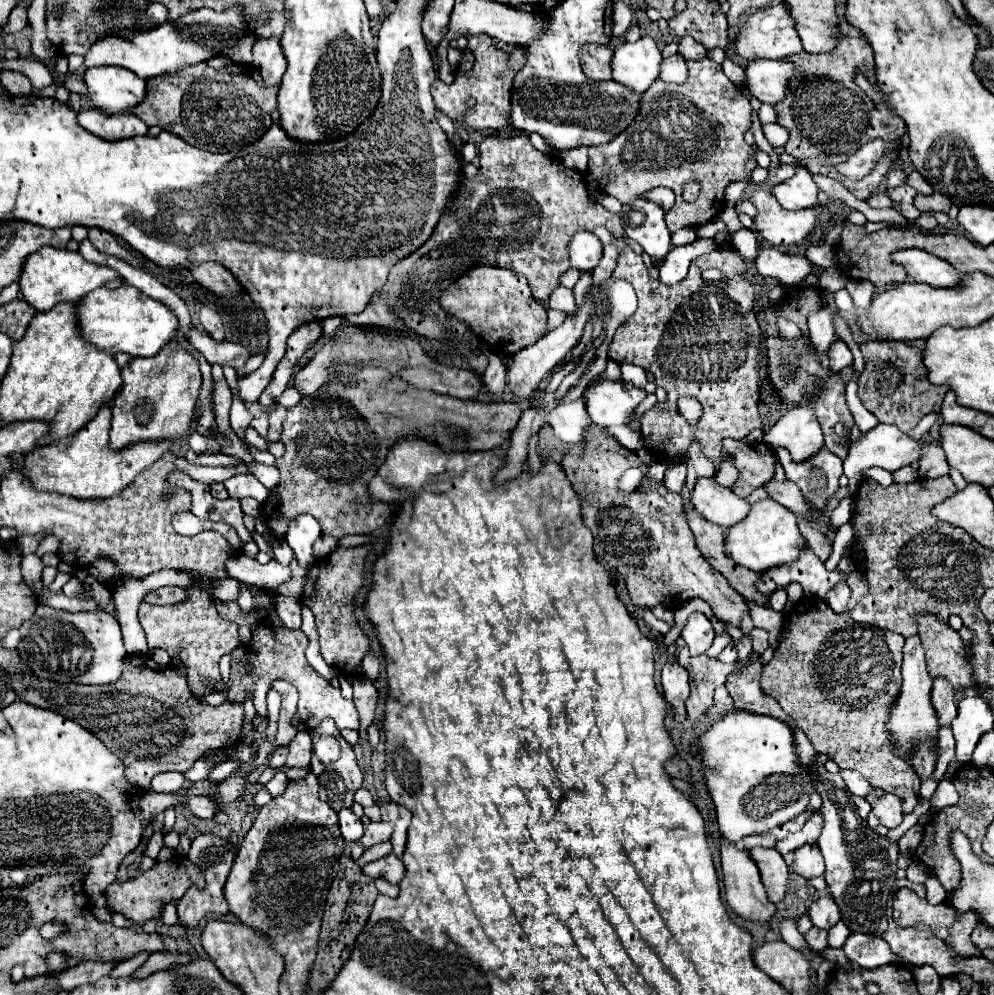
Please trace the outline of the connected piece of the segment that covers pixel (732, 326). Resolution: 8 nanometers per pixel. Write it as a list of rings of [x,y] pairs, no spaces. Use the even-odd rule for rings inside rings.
[[[626,246],[618,256],[618,266],[612,272],[612,278],[628,280],[634,286],[634,290],[638,294],[638,310],[624,328],[618,328],[618,332],[610,344],[608,356],[620,364],[628,362],[628,364],[642,366],[644,370],[650,370],[654,374],[654,384],[668,392],[664,402],[656,402],[650,410],[646,410],[642,414],[640,432],[642,432],[646,448],[650,452],[654,452],[656,458],[672,460],[678,456],[686,456],[686,450],[694,438],[702,444],[702,452],[720,466],[714,480],[718,484],[730,488],[736,482],[738,472],[732,464],[732,458],[728,458],[724,462],[720,460],[724,454],[724,448],[720,442],[724,438],[744,438],[752,430],[764,428],[764,424],[766,424],[766,418],[760,414],[760,406],[758,406],[760,326],[756,322],[756,312],[754,312],[756,292],[754,292],[754,284],[746,276],[746,264],[744,264],[742,256],[734,248],[722,248],[722,250],[718,248],[710,254],[694,258],[690,264],[688,276],[682,282],[666,286],[660,280],[654,280],[648,274],[644,258],[634,254]],[[706,268],[722,270],[722,274],[728,276],[728,282],[704,282],[700,278],[700,274]],[[680,396],[692,396],[692,398],[700,400],[700,404],[704,406],[704,414],[702,414],[698,426],[684,424],[684,418],[680,418],[679,412],[676,412],[676,400]]]

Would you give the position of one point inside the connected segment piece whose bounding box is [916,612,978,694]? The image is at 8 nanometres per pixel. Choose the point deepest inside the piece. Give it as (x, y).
(944, 656)

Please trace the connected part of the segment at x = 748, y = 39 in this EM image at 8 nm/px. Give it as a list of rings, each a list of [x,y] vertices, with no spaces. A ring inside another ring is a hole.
[[[778,4],[778,6],[762,8],[762,10],[756,10],[754,14],[750,14],[748,20],[744,22],[744,26],[738,30],[738,34],[732,42],[732,50],[736,56],[740,56],[748,62],[754,62],[754,60],[766,60],[766,58],[778,60],[788,54],[798,54],[804,48],[800,44],[800,38],[796,36],[788,8],[784,4]]]

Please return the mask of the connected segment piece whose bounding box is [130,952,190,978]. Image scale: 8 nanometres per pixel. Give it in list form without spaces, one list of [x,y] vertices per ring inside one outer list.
[[[158,952],[158,954],[152,954],[138,970],[134,970],[130,974],[130,978],[148,978],[150,974],[158,972],[158,970],[166,970],[170,968],[172,964],[188,964],[190,962],[190,956],[186,954],[172,954],[172,952]]]

